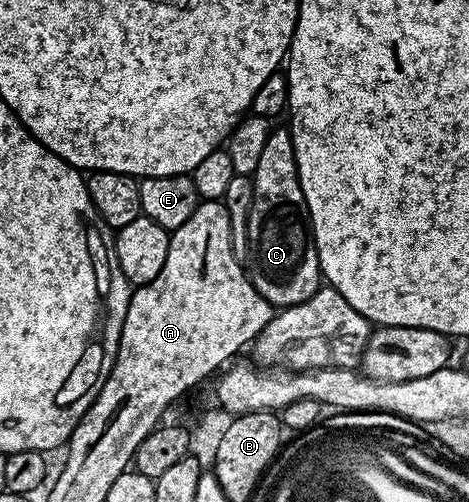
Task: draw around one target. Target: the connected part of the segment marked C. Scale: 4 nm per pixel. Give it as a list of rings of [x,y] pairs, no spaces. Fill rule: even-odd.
[[[275,128],[270,134],[268,143],[264,143],[264,152],[260,155],[260,163],[256,163],[256,171],[252,174],[254,183],[254,202],[250,208],[248,215],[248,235],[246,236],[246,253],[250,257],[250,265],[248,261],[248,276],[252,284],[256,287],[256,291],[260,295],[264,295],[264,299],[268,299],[268,303],[275,307],[285,307],[288,305],[299,305],[304,303],[304,299],[308,299],[323,284],[324,278],[322,268],[318,262],[318,252],[314,246],[314,233],[310,229],[310,216],[308,215],[308,207],[304,199],[304,191],[300,187],[300,179],[298,178],[298,168],[296,167],[296,159],[294,158],[294,148],[292,147],[292,139],[290,138],[289,128]]]

